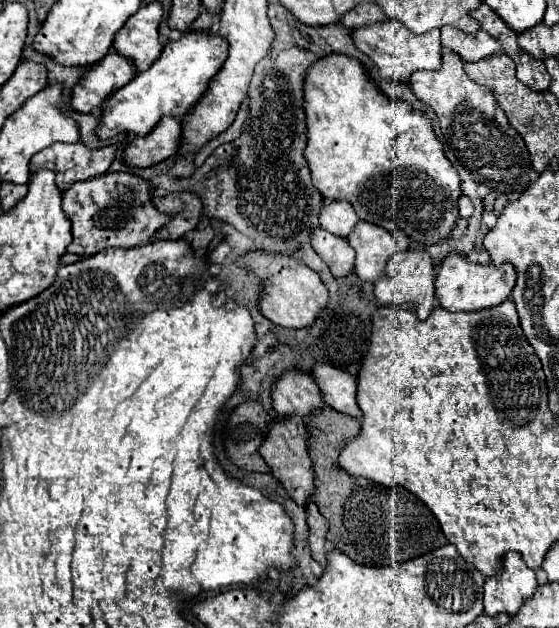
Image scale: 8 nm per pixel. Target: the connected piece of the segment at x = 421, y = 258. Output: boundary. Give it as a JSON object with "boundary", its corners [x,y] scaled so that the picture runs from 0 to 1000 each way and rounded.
{"boundary":[[[728,398],[703,404],[703,411],[692,420],[689,439],[671,449],[671,475],[682,487],[692,484],[735,484],[735,497],[750,503],[750,510],[760,510],[775,490],[778,490],[778,433],[775,417],[760,398]]]}

